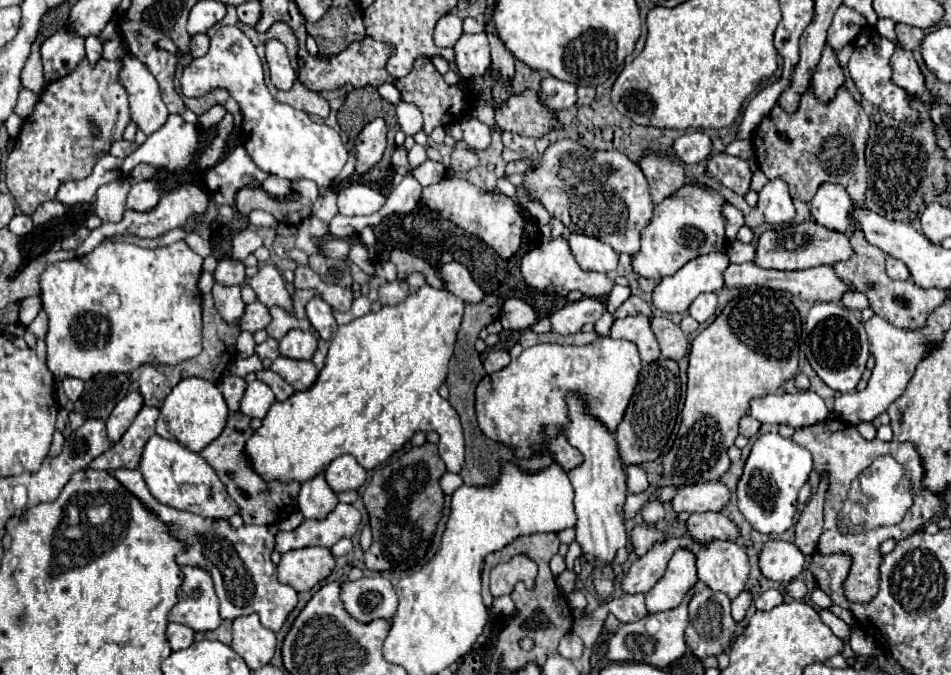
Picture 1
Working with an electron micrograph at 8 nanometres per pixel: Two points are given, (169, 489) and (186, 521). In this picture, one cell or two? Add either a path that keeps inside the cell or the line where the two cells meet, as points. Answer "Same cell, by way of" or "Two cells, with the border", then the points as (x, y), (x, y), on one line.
Two cells, with the border (138, 469), (144, 477), (144, 482), (146, 482), (150, 494), (160, 504), (165, 504), (176, 510), (193, 512), (204, 518), (223, 518), (228, 520)

